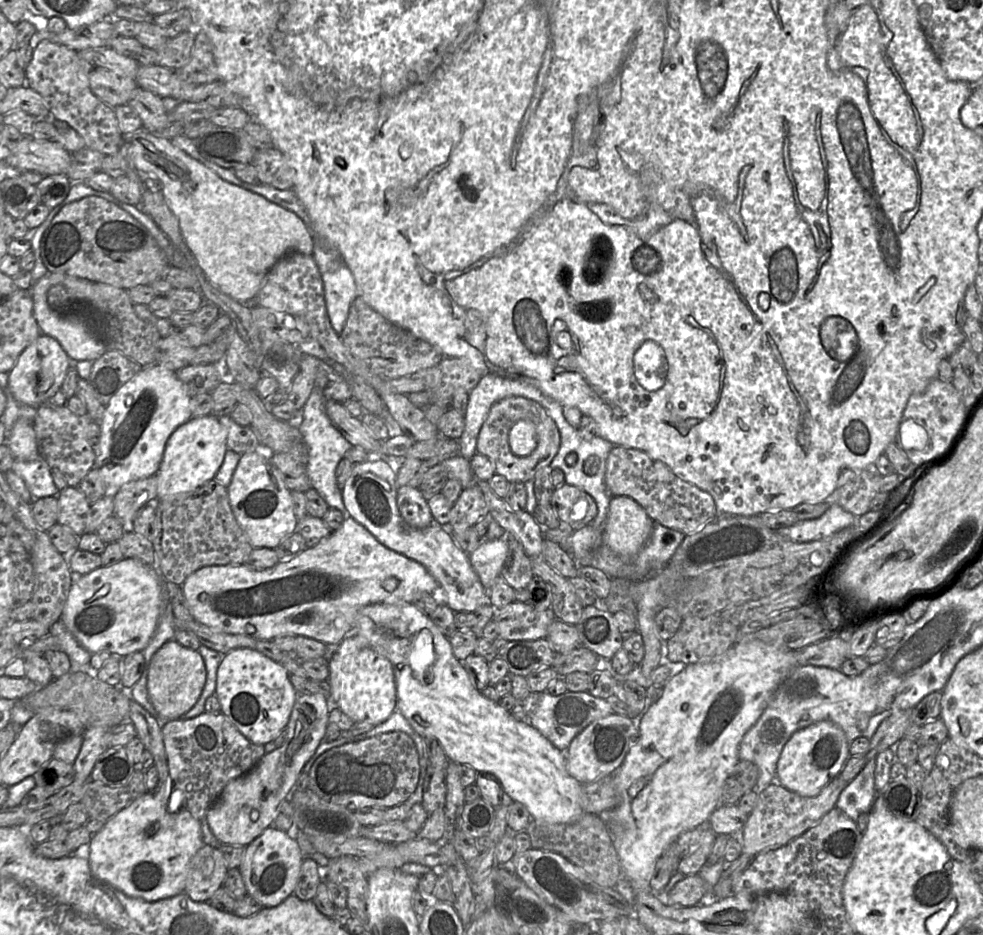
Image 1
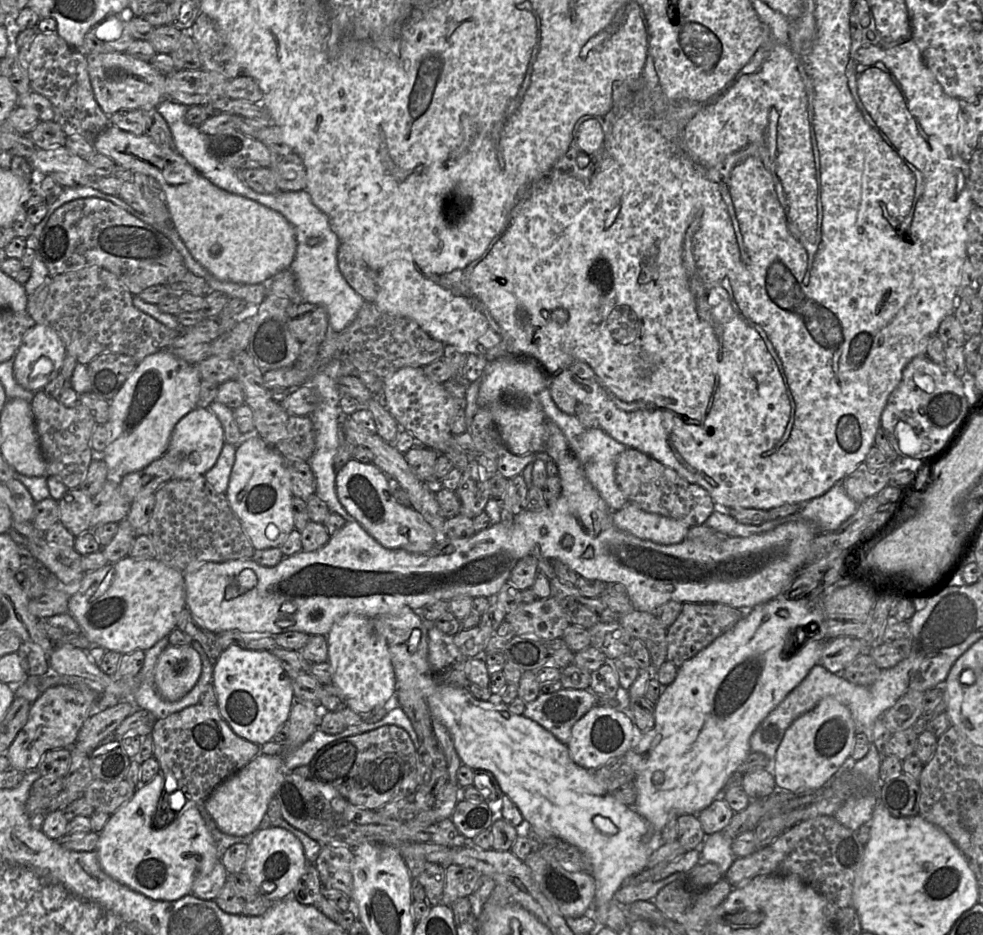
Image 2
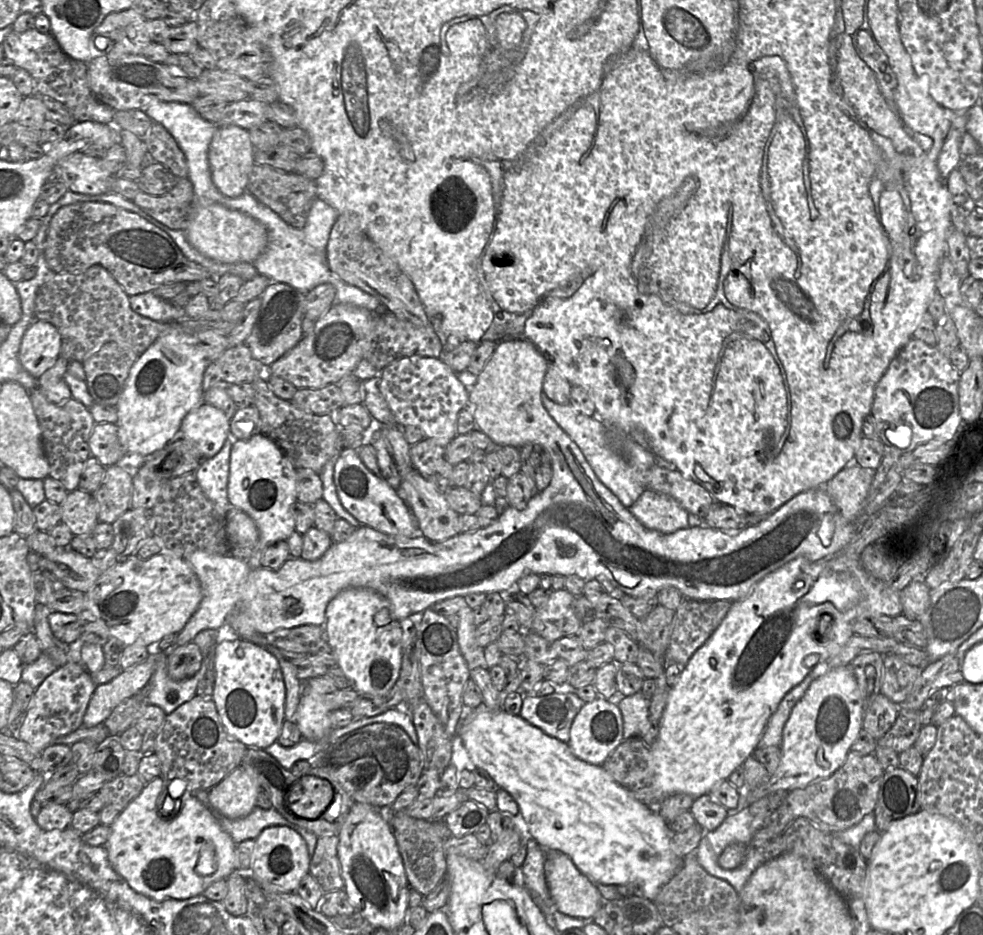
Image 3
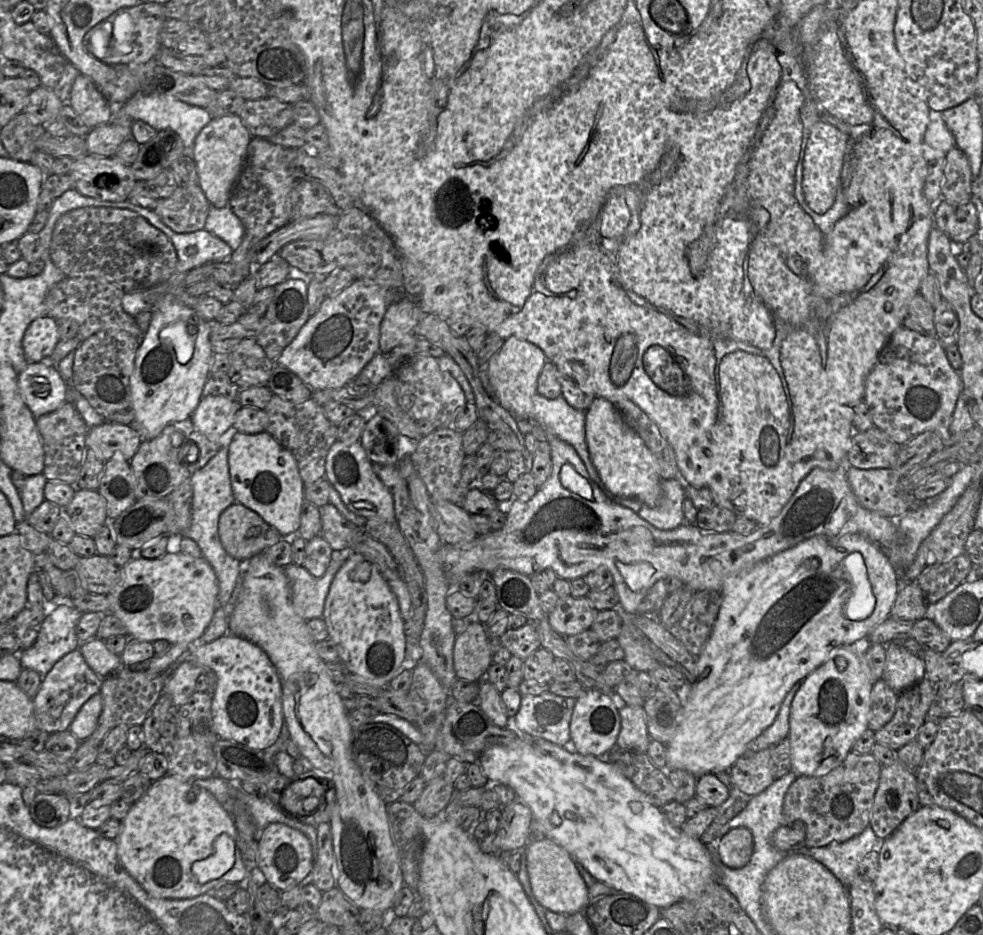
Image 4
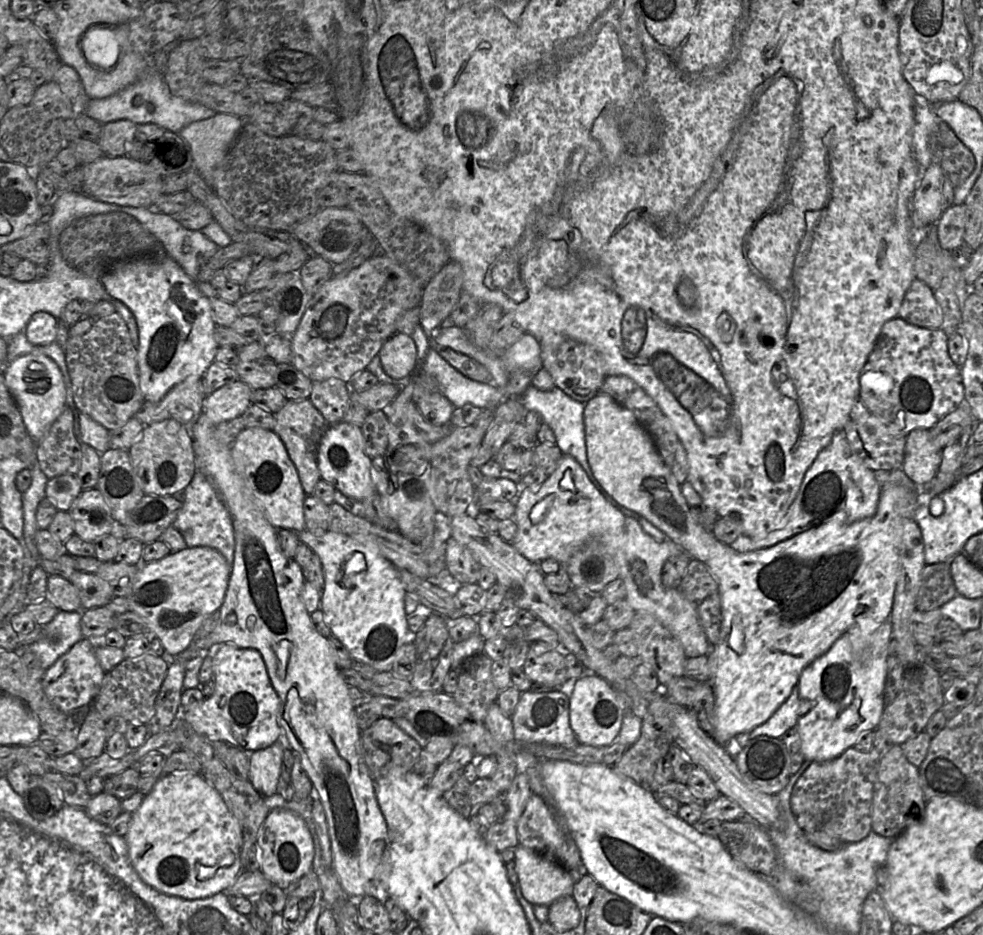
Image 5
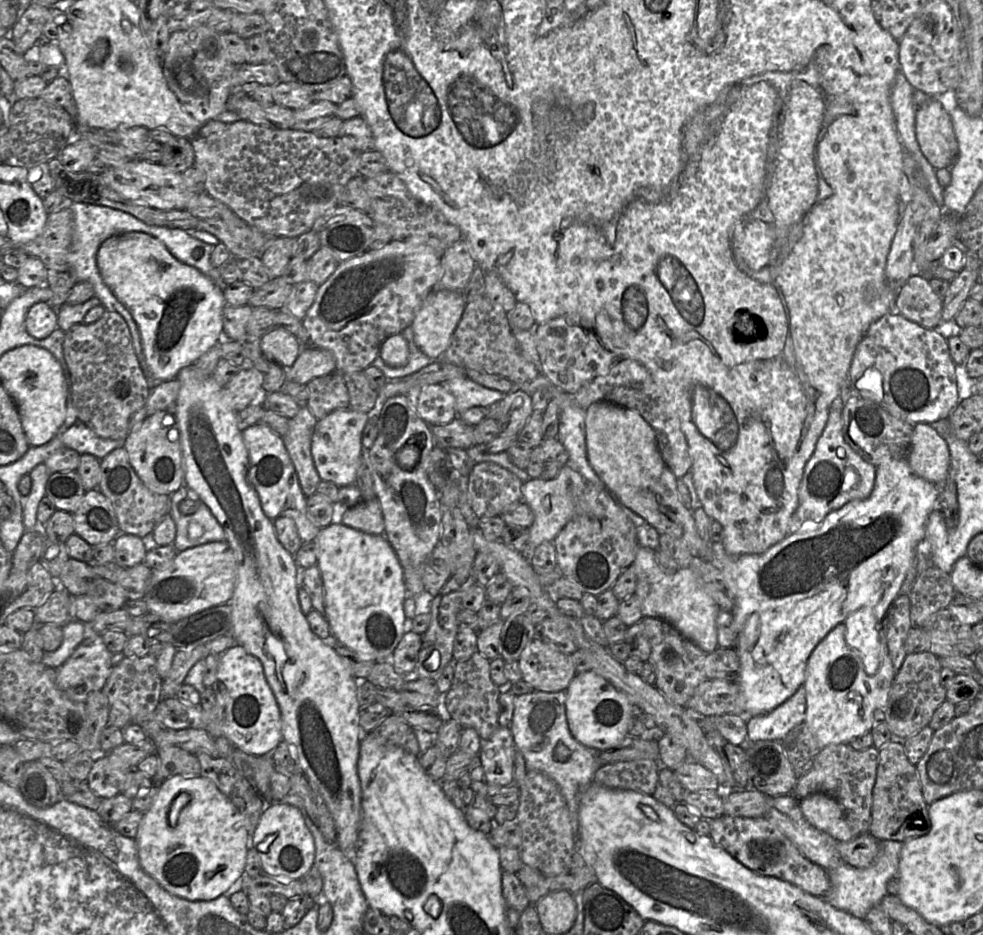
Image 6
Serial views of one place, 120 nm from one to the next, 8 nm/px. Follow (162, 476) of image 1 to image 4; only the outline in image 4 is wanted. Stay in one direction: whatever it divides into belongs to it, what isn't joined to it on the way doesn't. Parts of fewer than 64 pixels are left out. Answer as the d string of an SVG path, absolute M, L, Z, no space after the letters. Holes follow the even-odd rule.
M222 395L203 396L190 418L193 429L211 441L218 442L219 438L233 427L240 407L237 399Z

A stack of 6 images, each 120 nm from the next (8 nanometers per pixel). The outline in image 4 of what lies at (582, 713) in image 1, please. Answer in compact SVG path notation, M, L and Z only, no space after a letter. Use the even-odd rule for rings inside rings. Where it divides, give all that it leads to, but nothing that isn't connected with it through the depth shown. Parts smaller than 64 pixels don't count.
M551 692L524 695L512 725L531 736L563 746L571 739L570 721L575 700Z

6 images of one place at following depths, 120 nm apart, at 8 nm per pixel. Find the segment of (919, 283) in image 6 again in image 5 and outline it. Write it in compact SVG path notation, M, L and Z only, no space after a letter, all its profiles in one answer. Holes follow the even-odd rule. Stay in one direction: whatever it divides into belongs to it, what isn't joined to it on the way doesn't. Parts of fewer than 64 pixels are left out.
M917 278L912 280L905 293L899 317L912 325L929 329L939 329L943 322L934 290Z

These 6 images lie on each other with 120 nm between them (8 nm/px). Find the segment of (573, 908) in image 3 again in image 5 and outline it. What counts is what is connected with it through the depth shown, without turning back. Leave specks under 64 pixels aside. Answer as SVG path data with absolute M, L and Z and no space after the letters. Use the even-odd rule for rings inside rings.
M520 844L515 847L514 861L522 894L533 905L550 905L563 896L572 896L575 882L556 861Z

